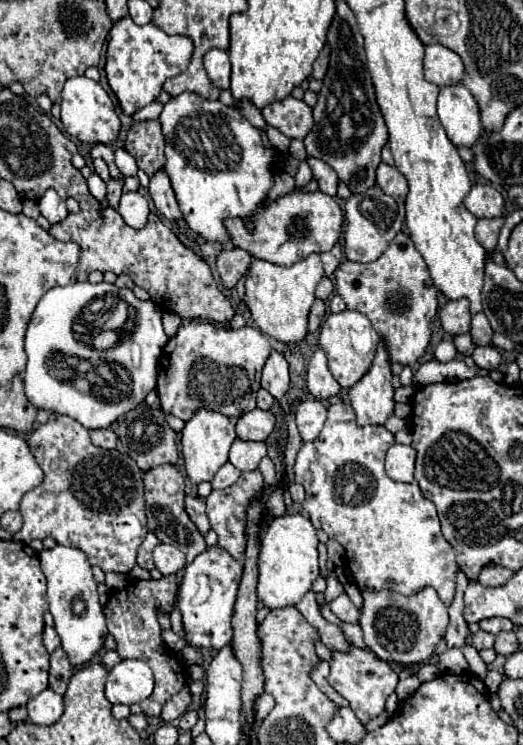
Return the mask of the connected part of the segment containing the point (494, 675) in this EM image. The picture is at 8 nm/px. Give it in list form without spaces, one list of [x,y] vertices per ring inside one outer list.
[[[491,670],[487,673],[487,676],[483,680],[483,682],[486,685],[486,687],[489,689],[488,691],[490,693],[496,693],[503,679],[504,677],[501,673]]]

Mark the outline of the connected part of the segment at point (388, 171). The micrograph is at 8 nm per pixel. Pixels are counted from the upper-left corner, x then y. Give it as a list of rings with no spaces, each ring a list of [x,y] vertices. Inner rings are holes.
[[[380,163],[380,167],[376,169],[376,183],[386,195],[394,197],[398,203],[404,203],[408,195],[408,181],[396,167]]]

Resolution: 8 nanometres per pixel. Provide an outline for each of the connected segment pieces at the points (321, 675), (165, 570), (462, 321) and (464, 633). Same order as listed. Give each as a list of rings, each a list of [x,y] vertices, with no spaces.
[[[320,663],[320,665],[314,669],[312,679],[314,679],[314,683],[322,689],[322,693],[326,693],[334,703],[338,703],[340,707],[346,707],[346,705],[348,705],[348,701],[346,701],[342,695],[338,695],[338,693],[330,687],[330,683],[328,683],[328,673],[330,673],[330,667],[328,667],[328,665],[324,665],[324,663]]]
[[[160,543],[154,549],[154,565],[162,575],[174,575],[186,565],[186,555],[172,545]]]
[[[456,299],[456,301],[448,301],[442,311],[440,311],[440,321],[442,327],[450,333],[450,335],[462,335],[470,331],[470,301],[468,299]]]
[[[458,571],[458,589],[456,589],[456,597],[454,597],[454,603],[450,605],[450,625],[448,625],[448,631],[446,631],[446,643],[448,647],[464,647],[466,645],[466,637],[470,635],[470,629],[468,629],[468,623],[464,621],[464,601],[462,601],[462,595],[464,595],[464,589],[468,587],[468,581],[466,581],[466,575],[462,571]]]

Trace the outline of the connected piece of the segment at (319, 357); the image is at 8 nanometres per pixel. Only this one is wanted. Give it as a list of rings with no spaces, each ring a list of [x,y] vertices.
[[[316,349],[314,357],[308,363],[306,385],[308,385],[308,391],[320,401],[324,401],[332,395],[338,395],[340,389],[342,389],[340,383],[332,377],[328,363],[326,363],[326,353],[322,349]]]

